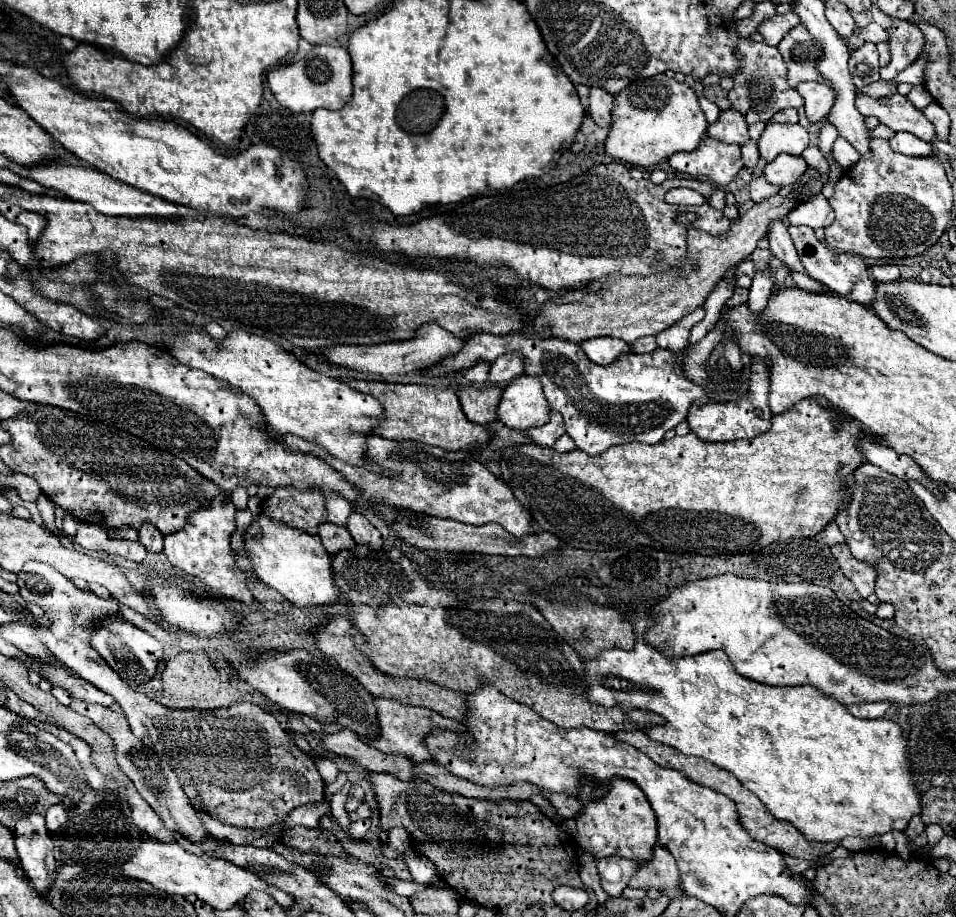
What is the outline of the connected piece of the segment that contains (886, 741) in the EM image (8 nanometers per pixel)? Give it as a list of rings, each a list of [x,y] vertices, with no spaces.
[[[643,603],[641,607],[637,607],[635,613],[629,615],[629,621],[635,627],[635,649],[633,651],[623,651],[623,649],[605,649],[601,651],[599,659],[591,659],[585,661],[585,669],[587,669],[587,681],[591,685],[589,697],[593,703],[599,703],[603,707],[637,707],[637,709],[645,709],[645,711],[655,711],[661,717],[667,719],[667,725],[649,725],[647,727],[647,735],[659,743],[671,745],[675,749],[679,749],[685,755],[695,755],[695,757],[703,757],[711,763],[715,763],[717,767],[733,773],[751,793],[755,793],[765,807],[771,811],[771,815],[775,819],[783,819],[789,821],[803,837],[809,837],[809,841],[835,841],[839,843],[843,837],[847,835],[855,835],[855,837],[877,837],[877,835],[885,835],[889,831],[903,831],[913,815],[921,815],[919,809],[919,789],[917,789],[917,781],[915,781],[915,773],[911,769],[911,763],[907,761],[907,741],[903,739],[903,733],[899,729],[897,723],[889,721],[889,719],[855,719],[845,705],[841,705],[839,701],[835,701],[835,697],[827,697],[823,693],[819,693],[813,685],[799,685],[797,689],[781,689],[781,687],[771,687],[771,685],[761,685],[755,683],[751,679],[741,677],[735,667],[731,665],[731,661],[725,657],[723,651],[707,651],[701,655],[693,655],[693,657],[677,657],[677,659],[669,659],[665,657],[661,651],[653,649],[651,645],[647,645],[643,641],[643,633],[645,629],[653,623],[647,611],[647,603]]]

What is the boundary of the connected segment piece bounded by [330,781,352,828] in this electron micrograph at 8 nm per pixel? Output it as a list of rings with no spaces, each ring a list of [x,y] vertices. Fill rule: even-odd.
[[[347,781],[340,791],[331,796],[330,807],[333,816],[342,828],[349,828],[351,821],[345,811],[345,803],[352,784]]]

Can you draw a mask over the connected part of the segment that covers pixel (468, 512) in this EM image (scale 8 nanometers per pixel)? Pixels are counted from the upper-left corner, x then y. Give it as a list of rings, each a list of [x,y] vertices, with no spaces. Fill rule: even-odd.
[[[283,435],[283,441],[293,449],[301,453],[313,453],[321,459],[325,459],[333,469],[337,469],[349,483],[353,483],[361,491],[361,501],[359,507],[367,505],[367,499],[377,499],[387,505],[395,505],[401,509],[411,509],[415,513],[425,513],[431,517],[441,517],[441,519],[455,519],[461,523],[471,523],[471,525],[485,525],[485,523],[499,523],[505,527],[511,535],[523,537],[527,533],[535,533],[531,515],[515,495],[511,493],[509,485],[497,479],[485,465],[481,465],[473,455],[463,453],[463,451],[445,451],[439,447],[415,443],[415,441],[389,441],[377,435],[367,437],[367,457],[375,463],[379,463],[383,469],[391,471],[401,471],[401,475],[377,475],[369,473],[363,467],[355,467],[349,463],[343,463],[335,459],[331,453],[327,453],[323,447],[317,443],[307,443],[301,437],[295,435]]]

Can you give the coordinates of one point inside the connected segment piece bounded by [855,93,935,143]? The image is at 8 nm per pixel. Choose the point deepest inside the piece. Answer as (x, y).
(895, 111)

